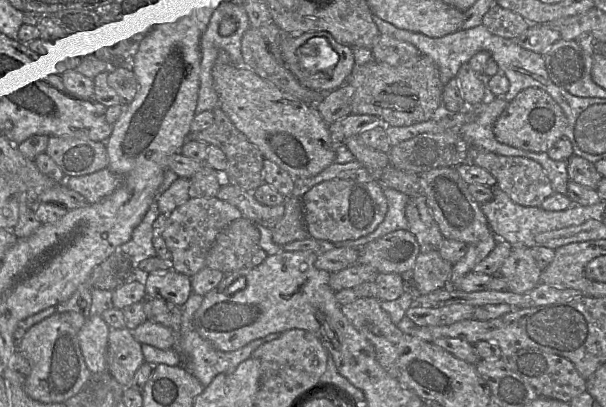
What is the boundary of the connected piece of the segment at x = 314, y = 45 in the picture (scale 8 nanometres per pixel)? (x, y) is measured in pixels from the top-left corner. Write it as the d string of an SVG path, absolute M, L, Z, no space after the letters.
M311 37L296 50L300 66L307 72L327 71L338 58L325 37Z

